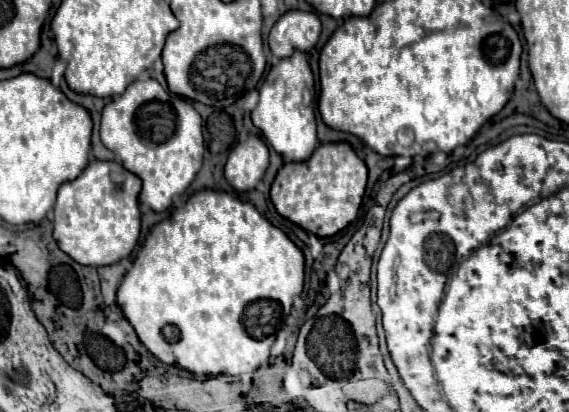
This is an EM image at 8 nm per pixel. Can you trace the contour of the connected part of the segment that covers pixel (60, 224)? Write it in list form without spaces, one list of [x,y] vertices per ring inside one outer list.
[[[93,160],[79,178],[63,182],[57,192],[55,220],[53,220],[55,226],[53,238],[57,246],[83,266],[109,266],[119,262],[121,258],[127,258],[139,238],[139,216],[141,216],[137,202],[139,192],[141,192],[141,180],[129,170],[125,170],[119,162]]]

